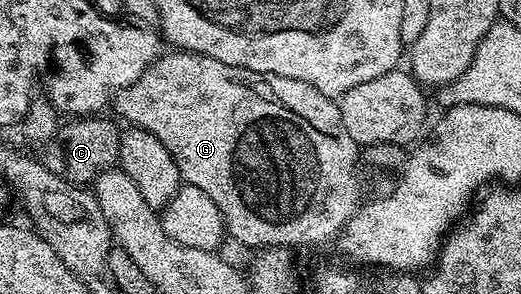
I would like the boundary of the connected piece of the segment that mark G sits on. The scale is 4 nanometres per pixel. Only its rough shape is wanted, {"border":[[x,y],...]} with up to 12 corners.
{"border":[[164,52],[114,109],[245,248],[362,205],[340,107]]}

